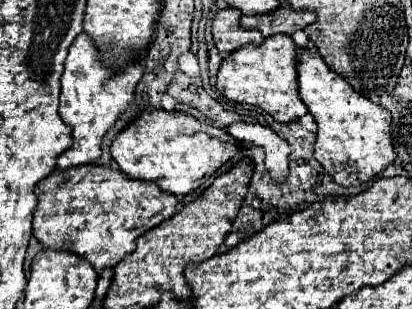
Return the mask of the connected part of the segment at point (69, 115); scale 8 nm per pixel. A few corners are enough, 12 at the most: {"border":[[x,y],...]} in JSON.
{"border":[[86,34],[60,78],[72,148],[56,170],[94,164],[124,114],[142,64],[108,72]]}

